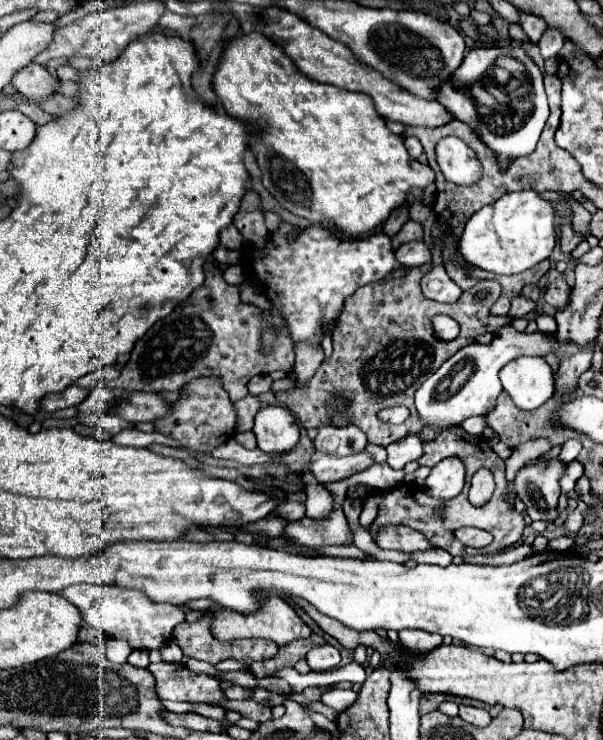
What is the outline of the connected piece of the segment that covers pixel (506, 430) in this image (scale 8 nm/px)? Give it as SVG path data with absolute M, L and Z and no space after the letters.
M503 392L503 394L497 398L497 406L495 406L493 410L489 410L489 412L485 414L485 418L487 418L489 426L499 434L499 438L501 438L509 448L513 448L513 446L517 446L519 442L525 442L525 440L529 440L529 438L537 438L537 436L545 436L545 438L549 438L553 444L563 444L563 442L569 440L569 438L577 438L579 432L575 432L575 430L571 430L571 428L565 430L565 428L553 426L553 424L549 422L551 416L553 416L553 412L559 410L561 404L563 404L563 400L553 400L553 398L551 398L551 400L547 400L541 408L531 410L531 412L525 412L525 410L517 408L517 406L511 402L511 398L509 398L507 392Z

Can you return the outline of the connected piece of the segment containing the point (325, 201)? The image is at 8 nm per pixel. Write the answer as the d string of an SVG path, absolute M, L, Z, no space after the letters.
M257 32L235 36L229 42L221 66L213 76L213 88L227 114L251 124L267 126L265 134L251 142L251 150L263 174L263 186L285 210L313 224L327 222L347 238L365 236L381 226L395 208L405 204L411 188L425 188L435 180L433 170L427 164L413 160L403 146L403 138L385 126L385 120L373 108L371 98L309 80L293 66L281 48L273 46Z

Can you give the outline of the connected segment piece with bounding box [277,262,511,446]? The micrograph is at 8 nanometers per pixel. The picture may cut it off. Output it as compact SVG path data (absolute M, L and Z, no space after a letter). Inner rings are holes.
M427 262L407 270L399 278L387 276L379 282L365 284L345 300L345 312L333 330L333 356L321 364L317 374L309 380L307 388L277 392L277 400L297 416L303 428L321 428L325 424L337 426L337 420L341 420L341 426L353 424L367 434L369 442L381 446L387 446L405 434L415 432L415 424L421 430L421 418L413 404L415 390L451 356L451 352L457 352L457 348L475 342L477 334L493 334L497 328L501 328L501 324L511 322L509 316L491 316L489 312L489 300L497 300L501 296L501 284L497 280L479 280L477 286L463 292L455 304L439 304L435 300L427 300L421 294L419 282L431 268L433 262ZM479 290L489 292L483 302L475 300ZM437 314L447 314L461 326L461 334L453 342L439 340L433 334L431 318ZM349 388L351 404L341 412L331 410L329 404L335 398L349 400ZM401 404L411 410L409 420L405 420L401 428L377 420L377 412L381 408Z

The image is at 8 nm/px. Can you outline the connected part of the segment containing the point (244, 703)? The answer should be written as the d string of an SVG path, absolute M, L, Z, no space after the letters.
M229 700L229 702L219 704L219 706L223 706L225 710L235 710L235 712L239 712L239 714L243 714L245 718L251 718L251 720L255 720L255 722L267 722L267 720L273 718L271 708L267 708L267 706L259 704L259 702L253 702L253 700L241 700L241 702Z

